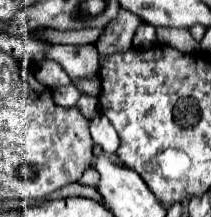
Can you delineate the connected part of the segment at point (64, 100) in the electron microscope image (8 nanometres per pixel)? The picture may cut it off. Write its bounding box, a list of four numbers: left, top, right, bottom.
[53,84,81,106]

